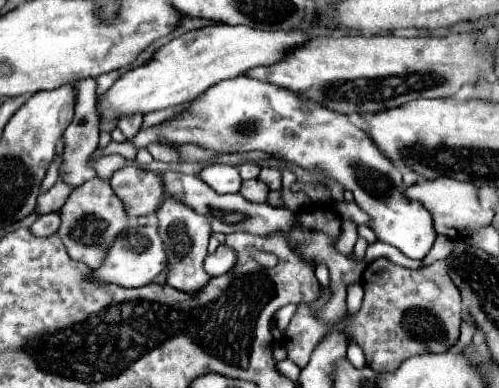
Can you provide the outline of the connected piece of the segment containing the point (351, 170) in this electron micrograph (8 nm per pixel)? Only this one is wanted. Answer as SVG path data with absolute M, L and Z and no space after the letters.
M238 76L230 80L222 80L214 86L210 86L204 94L194 98L186 110L172 116L170 120L140 130L140 134L132 140L136 148L146 148L152 142L170 144L170 146L184 146L184 144L196 144L200 148L208 148L214 152L250 152L250 150L262 150L268 152L274 158L282 158L290 164L298 164L306 170L320 168L330 178L338 180L346 190L352 190L354 202L370 216L370 228L374 230L376 238L384 244L396 246L402 250L408 258L422 260L434 240L436 230L432 224L430 212L418 202L406 198L404 182L400 170L378 150L378 146L370 140L366 132L356 128L350 118L344 118L344 114L332 114L330 110L324 110L324 106L312 106L312 102L304 102L298 94L292 94L290 90L280 90L278 86L272 86L268 82L252 80L248 76Z

